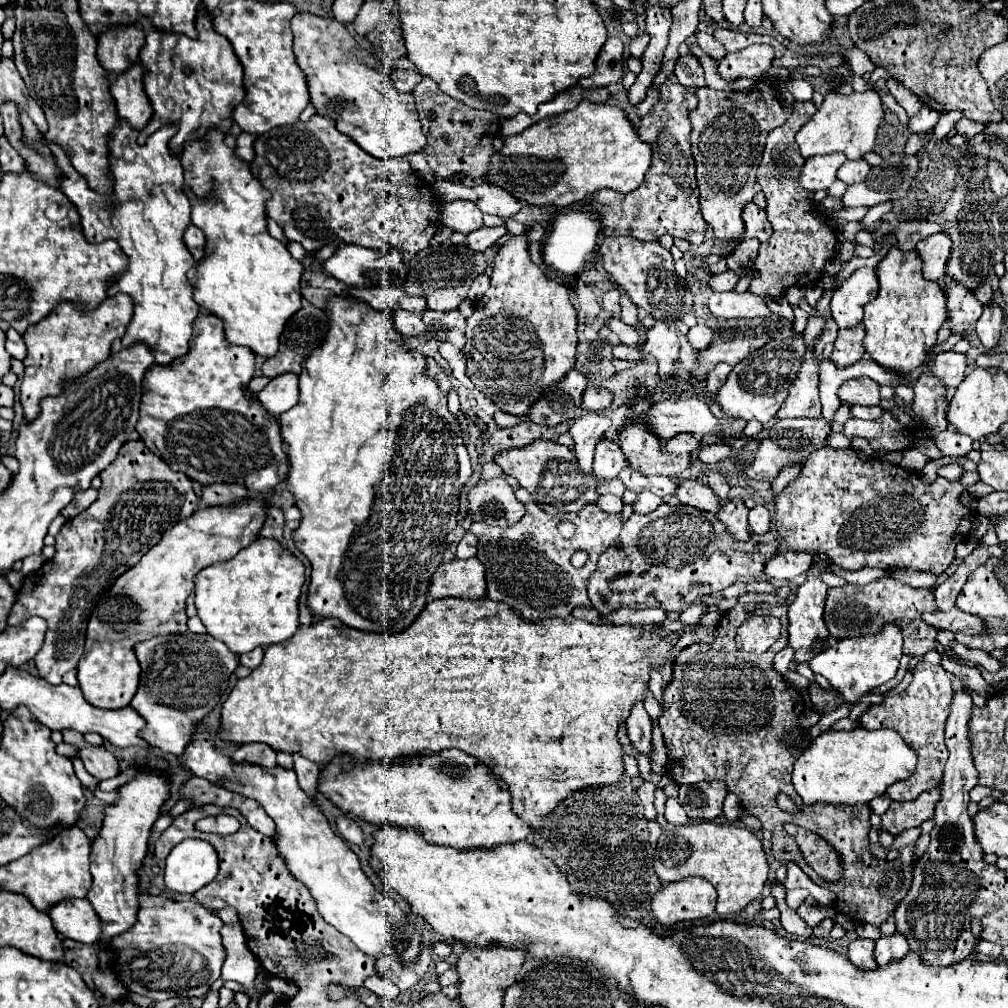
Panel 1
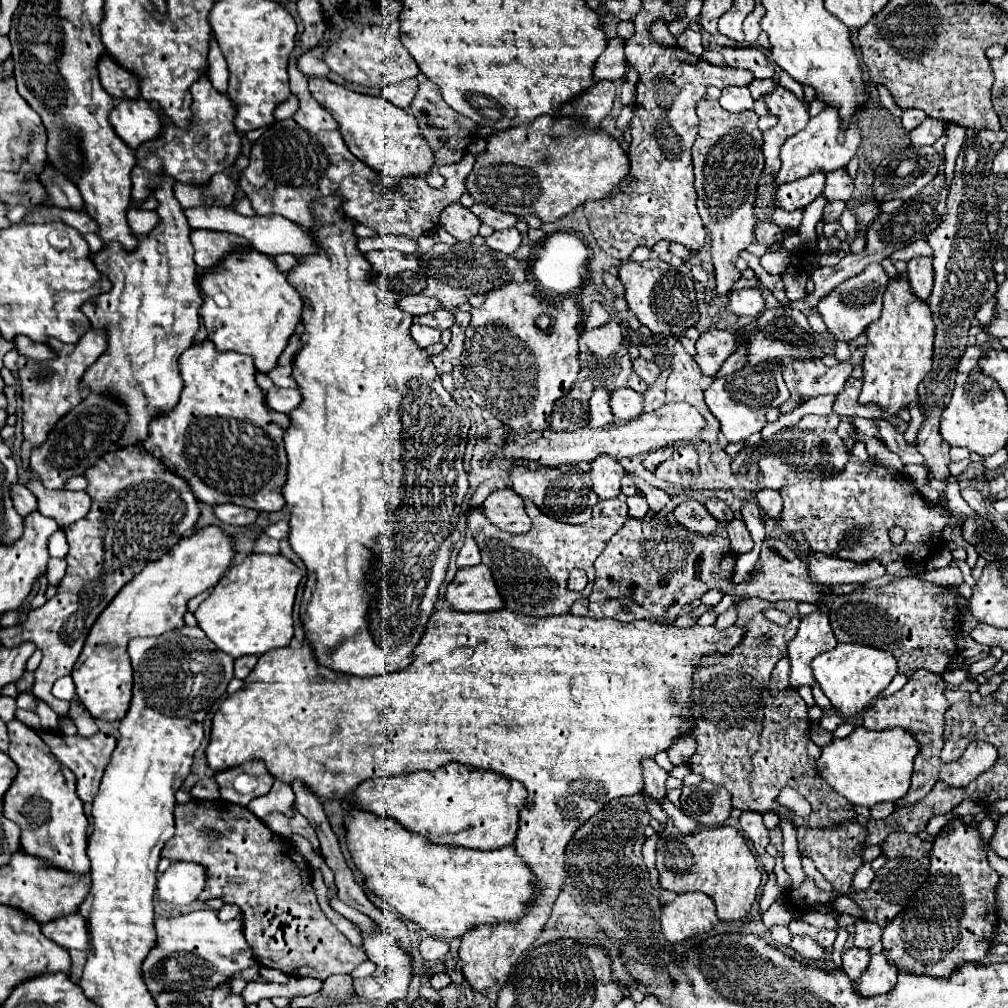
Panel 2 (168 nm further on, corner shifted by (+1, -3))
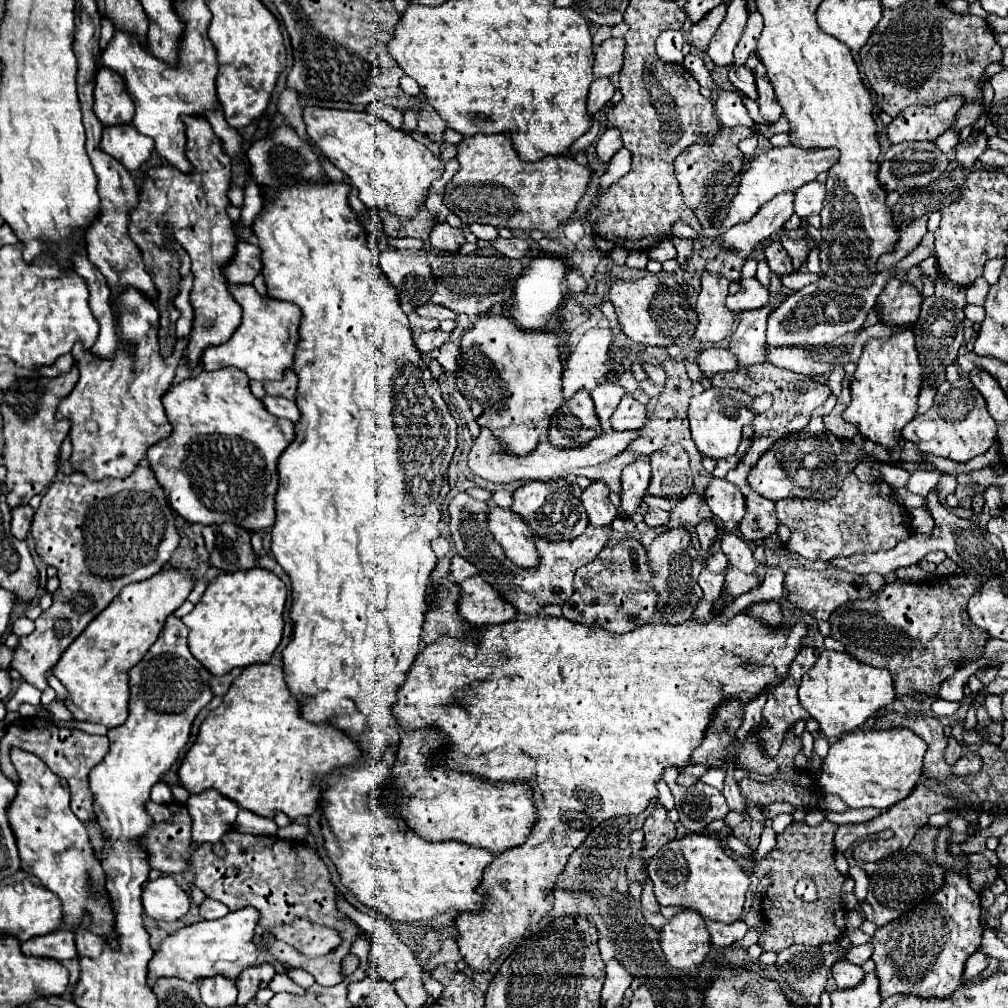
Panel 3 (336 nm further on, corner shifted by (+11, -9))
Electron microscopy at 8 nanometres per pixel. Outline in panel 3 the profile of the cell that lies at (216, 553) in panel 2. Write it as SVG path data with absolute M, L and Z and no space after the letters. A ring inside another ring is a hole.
M170 568L164 574L162 572L154 574L152 578L144 580L144 582L136 582L136 586L124 586L124 590L120 590L120 594L116 596L116 602L112 602L112 606L104 608L102 614L96 616L84 628L84 634L80 634L80 638L76 638L76 642L72 642L72 646L68 646L68 650L64 650L60 662L52 668L52 674L66 688L64 704L76 720L104 724L108 728L116 728L126 722L128 700L130 700L128 670L144 658L148 648L156 642L156 638L164 626L164 620L188 598L192 586L194 586L192 576L186 574L184 570L176 570L176 568Z

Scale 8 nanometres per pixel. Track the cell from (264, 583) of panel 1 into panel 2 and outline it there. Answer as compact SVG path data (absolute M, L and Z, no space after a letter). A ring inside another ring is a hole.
M248 554L242 564L232 564L210 596L194 612L204 634L232 658L264 654L288 646L294 636L292 606L300 584L300 568L282 554Z

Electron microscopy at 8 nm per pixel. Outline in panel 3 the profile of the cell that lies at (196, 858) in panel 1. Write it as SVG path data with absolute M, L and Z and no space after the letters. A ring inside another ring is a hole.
M162 876L146 884L142 892L142 906L152 920L174 922L188 912L190 898L172 876Z

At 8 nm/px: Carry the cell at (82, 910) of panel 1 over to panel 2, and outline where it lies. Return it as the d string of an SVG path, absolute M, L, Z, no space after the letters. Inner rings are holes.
M80 912L50 920L50 924L42 924L42 934L66 950L86 950L90 944L88 924Z

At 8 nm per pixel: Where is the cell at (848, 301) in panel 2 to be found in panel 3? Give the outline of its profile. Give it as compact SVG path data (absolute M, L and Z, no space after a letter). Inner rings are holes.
M884 270L876 276L870 288L848 288L838 286L828 278L820 278L816 284L808 284L802 290L790 294L770 316L766 328L766 346L824 346L834 342L846 332L856 332L868 312L874 308L878 294L884 290L890 280L890 270Z

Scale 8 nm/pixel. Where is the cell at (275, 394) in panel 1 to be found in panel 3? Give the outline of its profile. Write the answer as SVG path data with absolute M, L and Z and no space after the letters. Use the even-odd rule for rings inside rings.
M264 396L262 402L264 402L266 410L278 418L286 418L290 422L298 422L298 418L300 418L296 402L292 402L292 400L286 400L282 396Z

